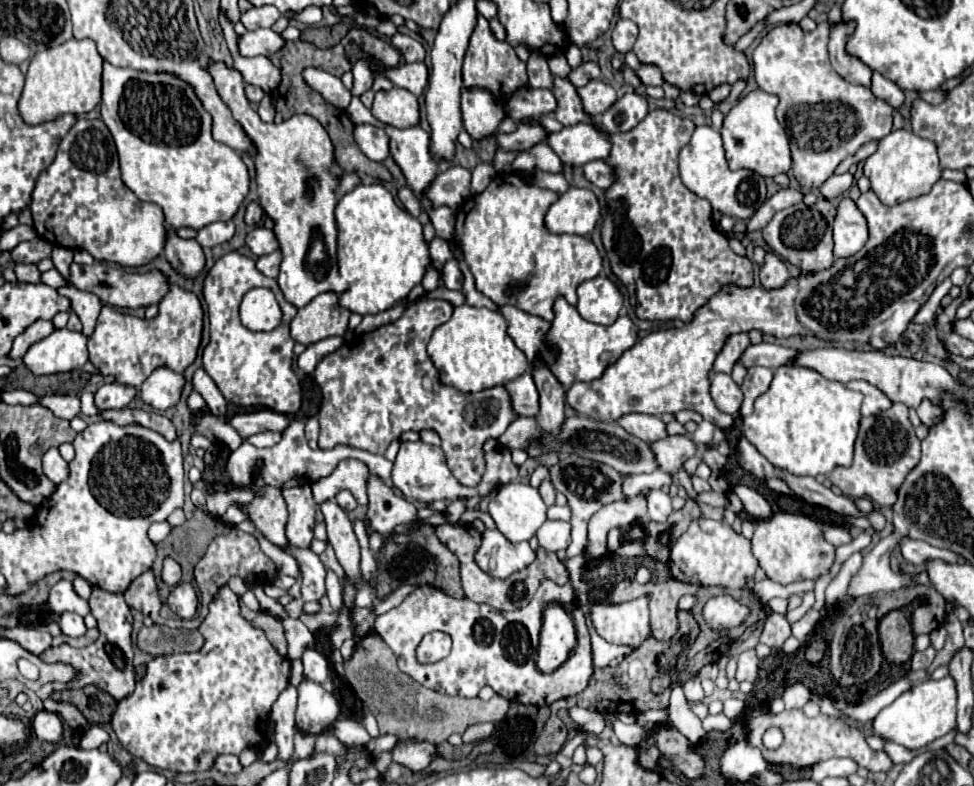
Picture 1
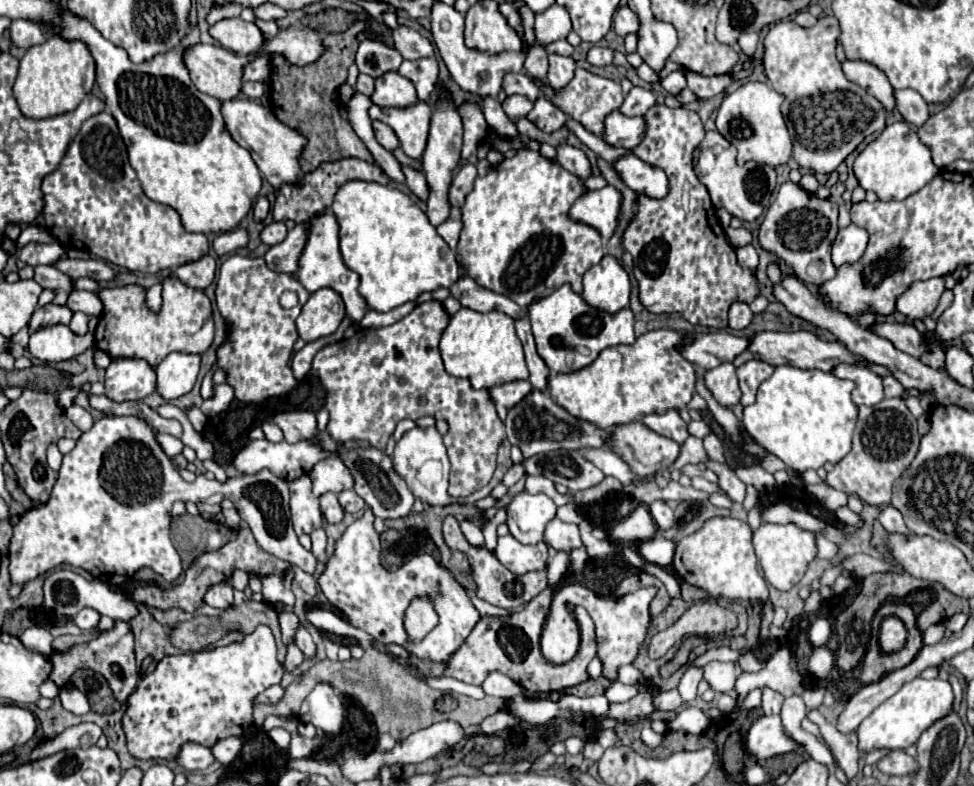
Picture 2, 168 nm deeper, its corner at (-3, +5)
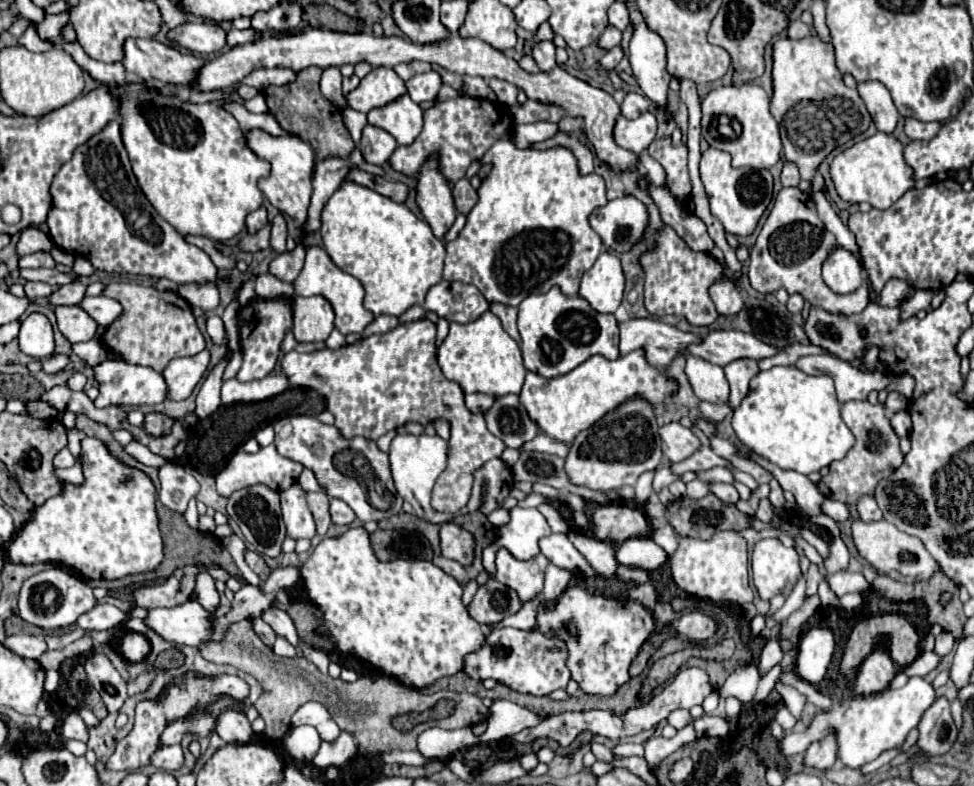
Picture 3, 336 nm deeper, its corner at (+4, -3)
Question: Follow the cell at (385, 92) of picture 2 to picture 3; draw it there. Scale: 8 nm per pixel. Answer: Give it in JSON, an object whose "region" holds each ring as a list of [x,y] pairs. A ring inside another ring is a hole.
{"region":[[[373,67],[361,79],[359,87],[345,95],[345,101],[347,101],[347,107],[369,113],[371,109],[387,105],[389,101],[395,101],[405,93],[407,93],[405,83],[393,69]]]}

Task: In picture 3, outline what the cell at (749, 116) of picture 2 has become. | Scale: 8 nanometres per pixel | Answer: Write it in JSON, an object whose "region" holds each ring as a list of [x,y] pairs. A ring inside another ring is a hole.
{"region":[[[755,83],[717,87],[701,101],[701,135],[703,139],[733,157],[733,167],[749,165],[753,169],[769,169],[781,159],[779,125],[769,113],[769,95]]]}

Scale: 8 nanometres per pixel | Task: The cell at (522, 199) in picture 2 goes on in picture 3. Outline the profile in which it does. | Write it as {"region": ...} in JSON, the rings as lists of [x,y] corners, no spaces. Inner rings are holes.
{"region":[[[501,139],[501,141],[495,141],[491,145],[491,149],[483,155],[481,163],[491,163],[493,169],[491,173],[483,179],[481,187],[479,187],[479,201],[477,205],[471,209],[471,213],[467,215],[467,225],[465,229],[457,235],[455,241],[449,241],[445,247],[447,247],[447,257],[445,257],[445,271],[443,271],[443,279],[447,281],[461,281],[461,283],[471,283],[475,285],[481,295],[489,301],[489,303],[505,303],[505,305],[513,305],[517,307],[527,295],[533,295],[533,293],[547,293],[553,285],[557,285],[565,295],[577,295],[579,291],[579,281],[581,281],[581,275],[595,263],[595,259],[601,255],[603,251],[603,241],[601,237],[591,229],[589,225],[589,215],[607,203],[607,197],[605,197],[605,181],[601,175],[597,173],[589,173],[589,175],[583,175],[579,171],[579,165],[577,165],[577,157],[571,153],[571,149],[567,147],[551,147],[551,149],[545,149],[545,151],[539,151],[539,149],[519,149],[515,147],[509,139]]]}

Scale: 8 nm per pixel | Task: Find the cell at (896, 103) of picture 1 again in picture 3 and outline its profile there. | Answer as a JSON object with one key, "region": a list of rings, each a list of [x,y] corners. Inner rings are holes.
{"region":[[[905,119],[905,133],[911,139],[933,139],[939,129],[941,123],[923,123],[923,121]]]}

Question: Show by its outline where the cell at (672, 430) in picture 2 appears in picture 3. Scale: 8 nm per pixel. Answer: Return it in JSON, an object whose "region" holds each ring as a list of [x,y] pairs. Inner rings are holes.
{"region":[[[669,423],[669,425],[663,425],[659,429],[661,433],[661,445],[663,445],[663,455],[671,461],[671,463],[679,463],[687,457],[691,457],[699,447],[701,447],[701,441],[699,437],[679,425],[679,423]]]}

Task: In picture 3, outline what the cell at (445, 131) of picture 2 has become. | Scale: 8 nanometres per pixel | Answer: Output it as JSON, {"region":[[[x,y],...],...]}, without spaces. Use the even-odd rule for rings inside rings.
{"region":[[[431,157],[417,177],[417,205],[433,235],[437,239],[443,239],[455,223],[457,211],[453,205],[451,187],[439,171],[437,157]]]}

